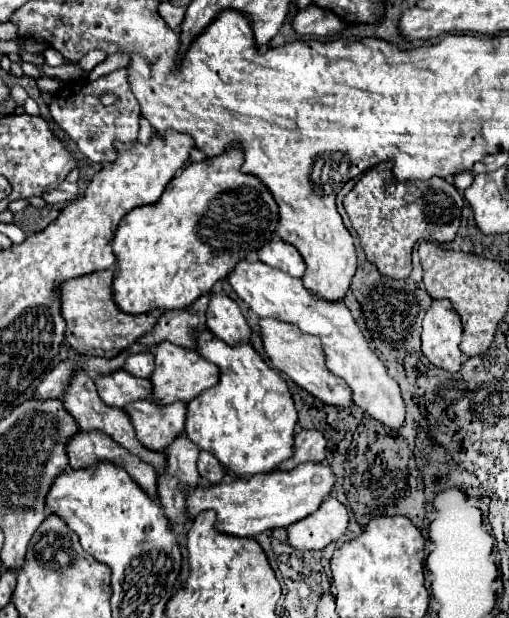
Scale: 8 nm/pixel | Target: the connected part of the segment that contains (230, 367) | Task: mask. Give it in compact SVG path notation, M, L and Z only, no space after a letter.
M212 291L206 309L206 327L204 331L194 331L196 351L220 369L220 381L186 405L184 433L202 451L212 453L226 469L242 477L274 471L294 451L292 441L298 413L290 389L280 373L266 365L250 343L240 343L250 341L250 327L236 301L224 291Z

